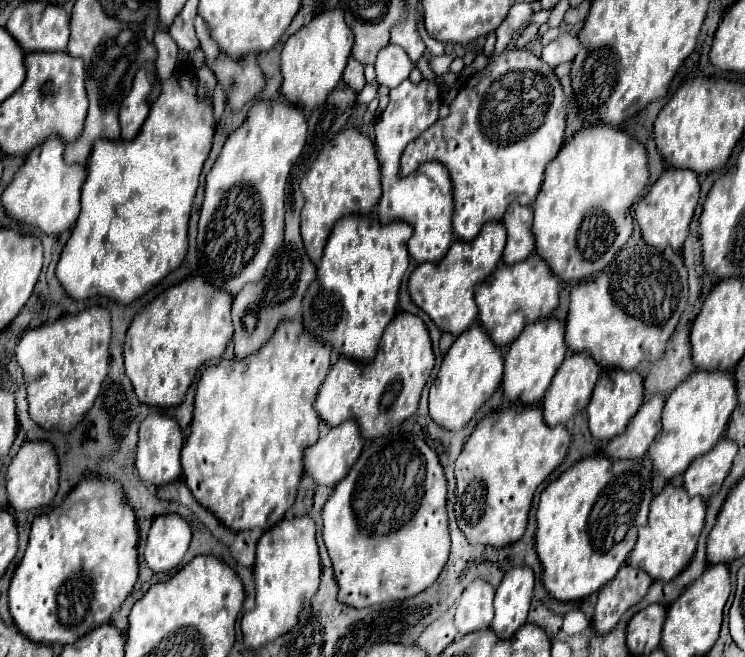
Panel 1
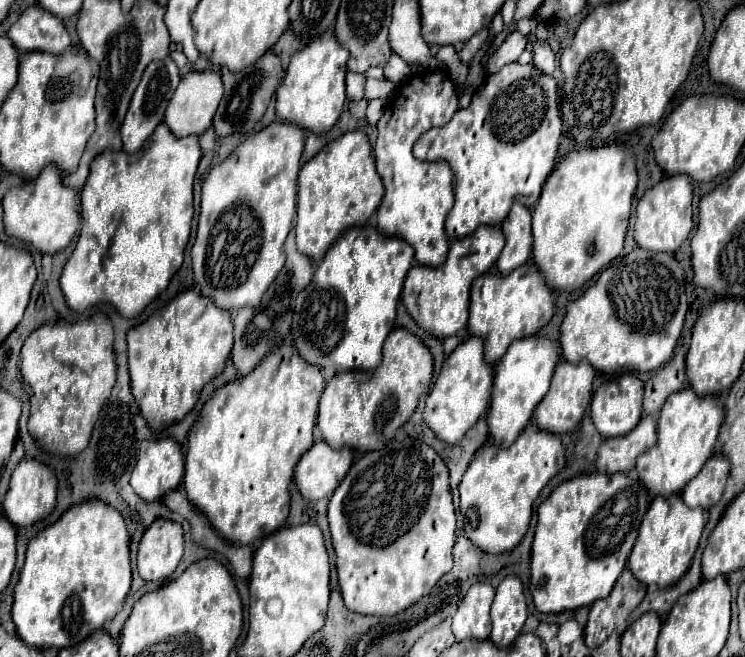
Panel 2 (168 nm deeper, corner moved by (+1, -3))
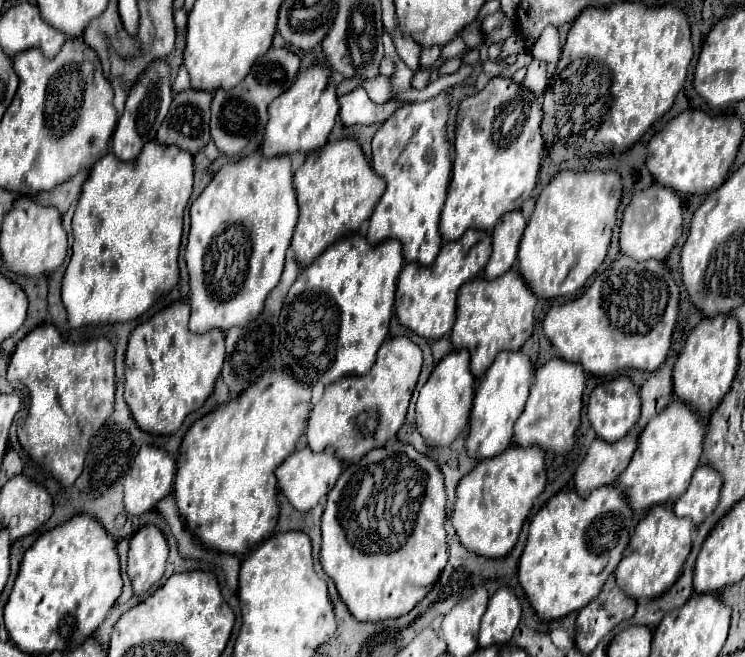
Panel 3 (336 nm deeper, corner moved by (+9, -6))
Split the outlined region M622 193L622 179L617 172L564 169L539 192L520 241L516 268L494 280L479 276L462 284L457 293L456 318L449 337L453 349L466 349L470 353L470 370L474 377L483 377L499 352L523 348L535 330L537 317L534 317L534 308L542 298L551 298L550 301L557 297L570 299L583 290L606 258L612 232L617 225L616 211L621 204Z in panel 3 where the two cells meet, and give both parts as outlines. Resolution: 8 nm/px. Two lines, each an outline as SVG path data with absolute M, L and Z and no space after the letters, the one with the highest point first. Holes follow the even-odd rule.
M570 169L556 174L539 192L535 208L520 241L516 263L517 270L538 301L542 301L542 298L551 298L550 301L557 297L573 298L594 276L594 272L603 264L608 253L612 232L617 225L616 211L621 204L622 193L622 179L617 172L574 172Z
M517 268L494 280L479 276L462 284L457 293L456 318L449 337L453 349L466 349L470 353L470 370L474 377L483 377L499 352L523 348L535 330L536 303L539 304L537 296L531 294Z

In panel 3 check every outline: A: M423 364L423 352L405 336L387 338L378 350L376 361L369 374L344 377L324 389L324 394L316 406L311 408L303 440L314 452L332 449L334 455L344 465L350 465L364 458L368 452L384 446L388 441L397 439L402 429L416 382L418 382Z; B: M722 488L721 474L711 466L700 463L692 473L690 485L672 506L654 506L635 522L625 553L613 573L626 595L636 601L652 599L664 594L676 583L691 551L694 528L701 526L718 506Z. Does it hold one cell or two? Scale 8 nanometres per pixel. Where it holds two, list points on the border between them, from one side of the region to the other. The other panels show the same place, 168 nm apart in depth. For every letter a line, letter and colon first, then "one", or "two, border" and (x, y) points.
A: one
B: two, border (672, 506), (676, 514), (680, 517), (687, 517), (694, 527)

